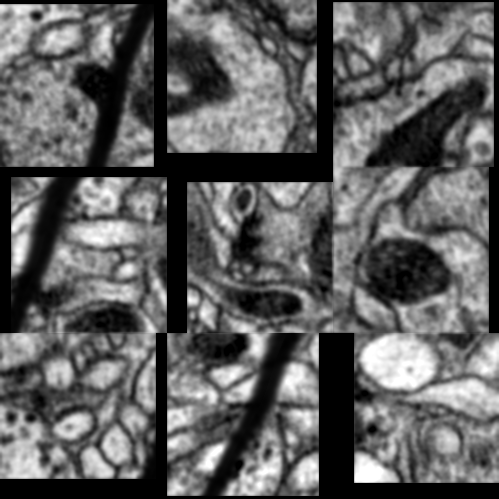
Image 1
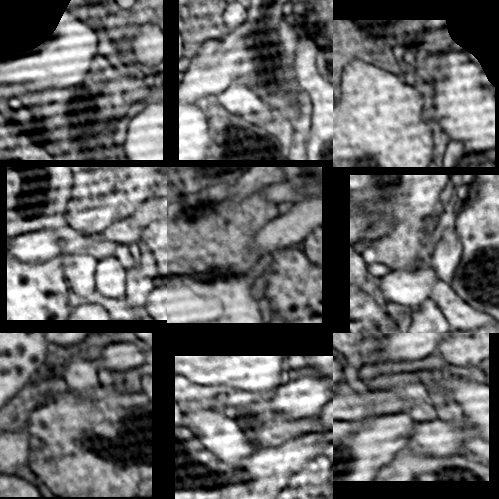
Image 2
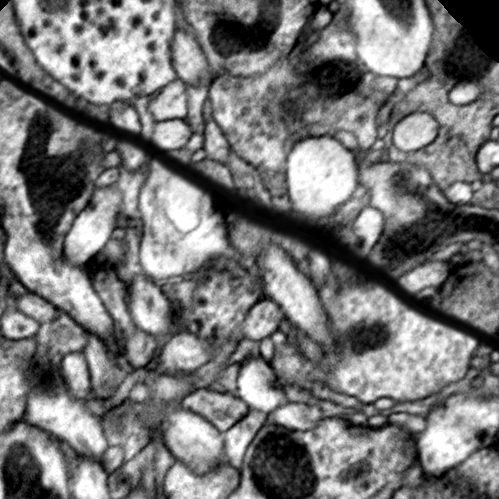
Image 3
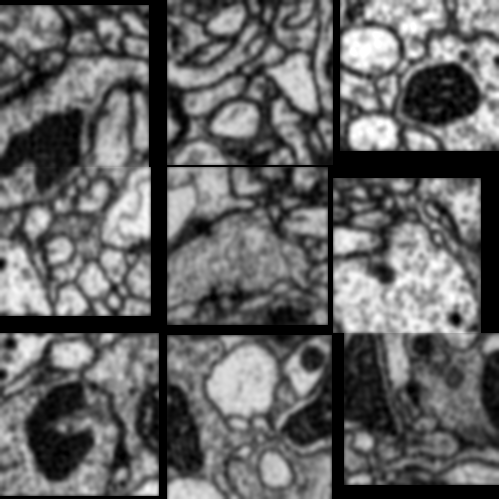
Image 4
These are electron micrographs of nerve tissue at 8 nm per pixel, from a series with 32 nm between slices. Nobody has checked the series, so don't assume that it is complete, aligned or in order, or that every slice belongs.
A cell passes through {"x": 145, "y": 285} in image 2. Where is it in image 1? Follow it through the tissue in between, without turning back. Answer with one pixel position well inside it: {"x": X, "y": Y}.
{"x": 136, "y": 423}

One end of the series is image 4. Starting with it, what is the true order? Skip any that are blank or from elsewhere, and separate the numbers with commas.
4, 3, 2, 1

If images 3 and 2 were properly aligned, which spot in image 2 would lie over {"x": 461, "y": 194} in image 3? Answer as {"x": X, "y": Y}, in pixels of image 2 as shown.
{"x": 236, "y": 12}

